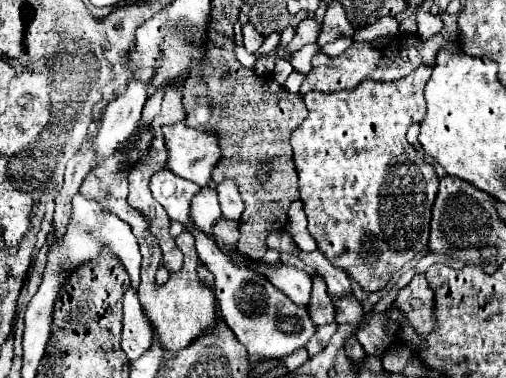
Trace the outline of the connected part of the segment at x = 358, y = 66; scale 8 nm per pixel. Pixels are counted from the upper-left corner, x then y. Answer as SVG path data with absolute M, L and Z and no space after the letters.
M399 33L399 39L393 37L387 45L377 47L375 43L367 43L367 41L355 41L345 53L341 53L339 57L327 57L323 53L315 55L315 63L311 73L305 77L303 85L301 85L301 95L307 91L337 91L337 89L353 89L357 87L361 81L365 79L373 79L373 81L397 81L405 75L409 75L415 67L419 65L433 65L435 57L441 49L449 49L449 51L461 51L457 43L445 39L443 35L433 35L427 41L421 39L417 33Z

